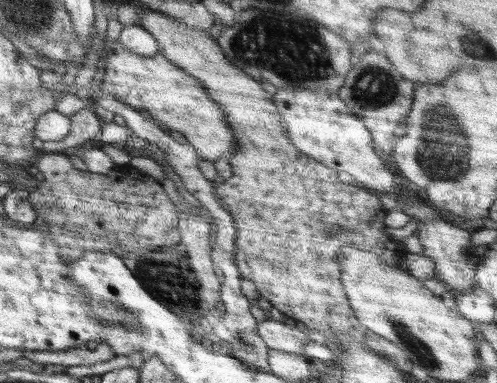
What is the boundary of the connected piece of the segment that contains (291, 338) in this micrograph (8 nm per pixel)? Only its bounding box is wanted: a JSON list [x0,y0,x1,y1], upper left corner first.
[255,317,310,357]

